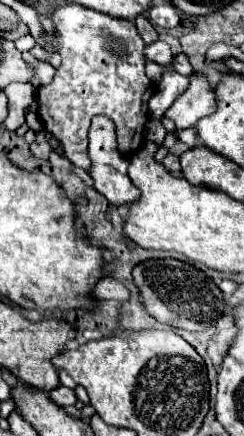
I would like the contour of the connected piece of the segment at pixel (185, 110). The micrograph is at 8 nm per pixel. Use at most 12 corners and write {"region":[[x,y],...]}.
{"region":[[191,73],[189,89],[167,109],[177,131],[215,111],[207,79]]}

